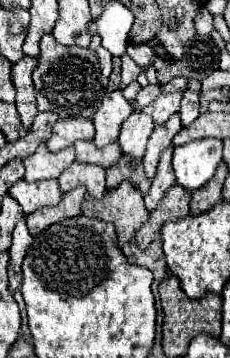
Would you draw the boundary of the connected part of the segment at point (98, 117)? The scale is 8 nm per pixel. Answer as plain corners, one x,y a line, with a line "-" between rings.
122,90
108,92
102,100
102,106
96,110
92,122
96,126
96,138
94,144
98,148
112,144
118,140
122,122
132,114
130,102
122,96

